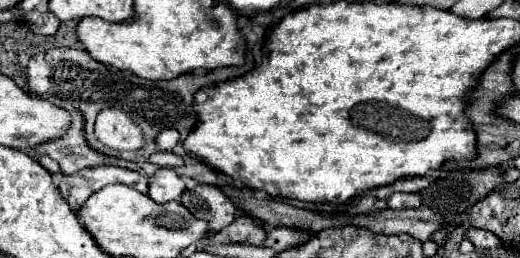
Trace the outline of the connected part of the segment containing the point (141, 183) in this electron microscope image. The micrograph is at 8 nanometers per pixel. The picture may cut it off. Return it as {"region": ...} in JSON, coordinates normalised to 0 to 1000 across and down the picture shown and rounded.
{"region":[[[179,643],[167,659],[152,659],[137,682],[125,682],[113,713],[113,736],[121,767],[133,783],[133,798],[148,822],[175,752],[183,752],[206,713],[240,713],[275,752],[283,752],[287,736],[283,682],[229,643]]]}

